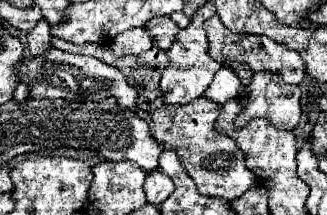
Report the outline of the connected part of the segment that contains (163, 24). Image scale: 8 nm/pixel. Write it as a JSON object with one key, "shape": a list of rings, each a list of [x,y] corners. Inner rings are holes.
{"shape":[[[169,16],[153,18],[145,28],[149,28],[149,32],[153,32],[155,44],[163,50],[169,50],[171,44],[177,40],[177,34],[179,34],[179,26]]]}

